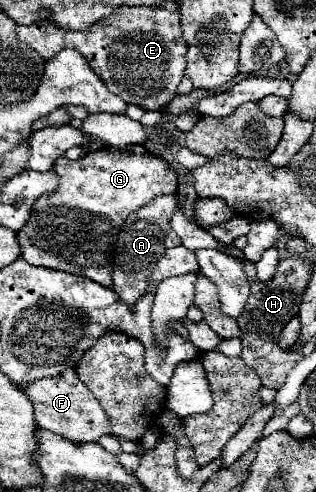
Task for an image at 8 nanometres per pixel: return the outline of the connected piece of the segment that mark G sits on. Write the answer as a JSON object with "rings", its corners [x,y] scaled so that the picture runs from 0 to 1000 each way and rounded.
{"rings":[[[402,297],[402,301],[383,301],[383,305],[370,305],[370,301],[320,301],[320,305],[301,305],[301,309],[275,309],[275,317],[250,321],[250,325],[218,325],[218,321],[199,321],[199,317],[193,317],[193,321],[174,329],[168,346],[174,346],[174,350],[187,354],[187,362],[193,362],[187,382],[180,382],[168,394],[136,398],[136,402],[123,402],[123,407],[104,415],[85,455],[54,472],[54,492],[60,492],[60,500],[66,500],[66,520],[73,520],[92,537],[104,537],[104,541],[142,541],[142,545],[199,549],[199,553],[225,553],[225,557],[263,557],[263,561],[275,561],[275,565],[288,565],[288,569],[301,569],[301,573],[313,573],[313,577],[326,577],[326,581],[339,581],[339,585],[358,585],[358,577],[351,577],[351,533],[358,533],[358,500],[351,500],[351,492],[370,488],[364,480],[377,476],[396,443],[402,443],[415,431],[427,431],[427,427],[446,423],[453,415],[472,415],[472,411],[491,407],[497,398],[560,394],[566,370],[560,370],[554,346],[541,341],[541,333],[535,333],[522,321],[503,321],[503,317],[478,313],[472,305],[459,305],[459,297]]]}

